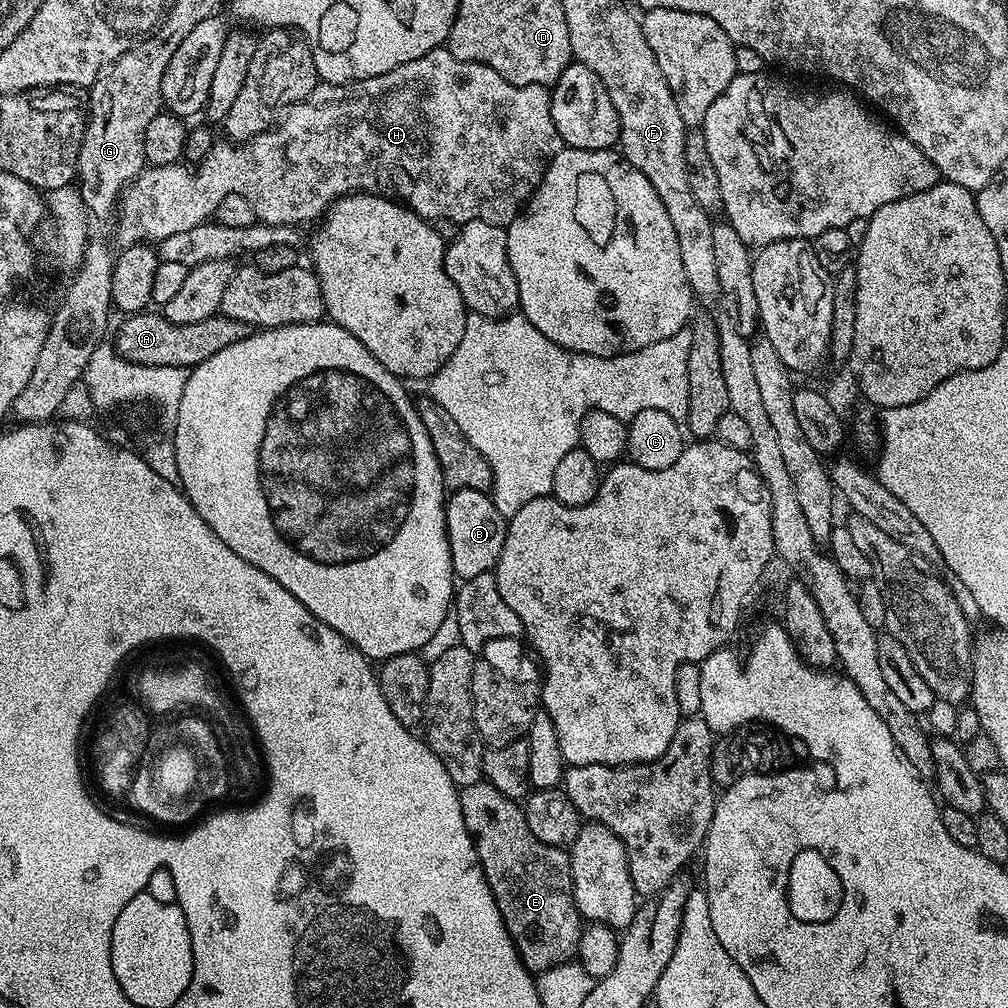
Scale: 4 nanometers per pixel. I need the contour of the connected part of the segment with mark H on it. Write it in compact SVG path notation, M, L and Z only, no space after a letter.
M444 46L422 54L422 58L414 58L414 62L394 66L394 70L386 70L386 74L378 74L374 78L353 80L350 84L317 83L316 88L310 90L310 94L304 100L298 101L295 106L289 108L279 123L269 128L267 132L258 133L257 136L241 144L236 142L225 143L214 143L204 160L195 165L194 170L196 172L191 172L193 169L183 163L145 167L144 171L124 189L120 198L118 219L115 221L115 224L117 223L116 240L120 246L139 244L149 238L159 242L170 238L170 234L178 234L182 230L191 230L193 226L198 226L209 218L215 217L218 206L222 202L222 198L226 198L226 194L242 194L242 198L246 198L246 202L250 202L257 221L261 224L300 226L303 220L316 222L343 196L353 192L362 192L370 196L385 196L390 200L395 200L411 208L412 211L417 212L420 217L429 222L434 222L438 218L450 218L450 222L461 226L472 220L507 226L511 224L514 217L520 215L524 205L536 191L549 162L560 153L561 148L565 147L563 138L558 134L558 126L554 126L552 94L545 85L518 86L514 82L502 78L502 74L498 74L498 70L490 70L490 66L454 58L454 54Z

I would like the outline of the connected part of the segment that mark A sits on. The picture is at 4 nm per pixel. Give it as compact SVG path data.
M133 313L125 317L116 334L116 340L114 339L114 347L119 355L140 365L178 366L191 369L208 361L226 346L232 346L234 342L251 336L254 331L251 325L230 319L223 314L202 319L200 322L174 323L161 313L150 313Z

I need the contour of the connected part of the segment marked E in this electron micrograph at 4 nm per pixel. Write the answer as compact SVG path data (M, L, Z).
M481 778L474 786L459 789L459 793L466 830L476 842L476 853L484 867L484 877L487 878L494 894L494 902L507 923L508 933L520 951L520 959L533 974L569 963L577 955L582 931L582 917L572 896L571 855L565 849L538 842L538 838L530 834L530 826L526 826L523 807L502 794L502 790L488 783L487 779Z

